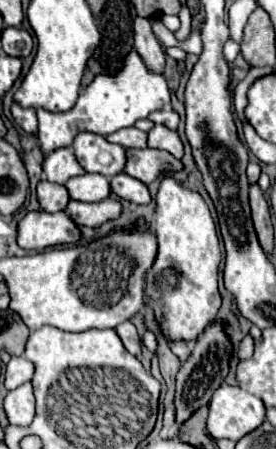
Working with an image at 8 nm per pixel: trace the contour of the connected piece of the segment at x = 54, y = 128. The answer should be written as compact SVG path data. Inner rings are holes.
M133 49L125 59L125 67L117 75L95 77L93 83L79 95L71 111L51 113L45 109L37 109L37 117L39 117L37 139L43 153L51 153L59 147L71 147L75 135L83 131L91 131L107 137L109 133L119 131L123 127L131 127L137 119L145 119L149 113L167 107L169 99L171 97L169 97L169 87L165 77L149 73L141 57Z

